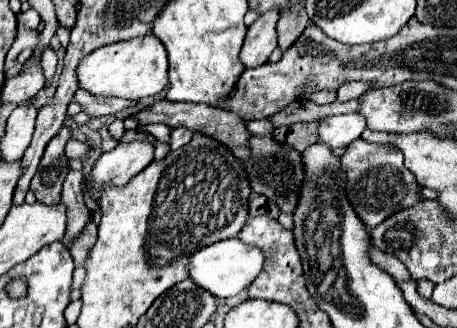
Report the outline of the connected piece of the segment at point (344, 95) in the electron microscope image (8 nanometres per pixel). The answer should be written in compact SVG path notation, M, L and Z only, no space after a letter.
M346 82L340 86L338 90L338 100L340 102L348 102L348 100L356 100L362 92L366 92L370 86L366 82Z

